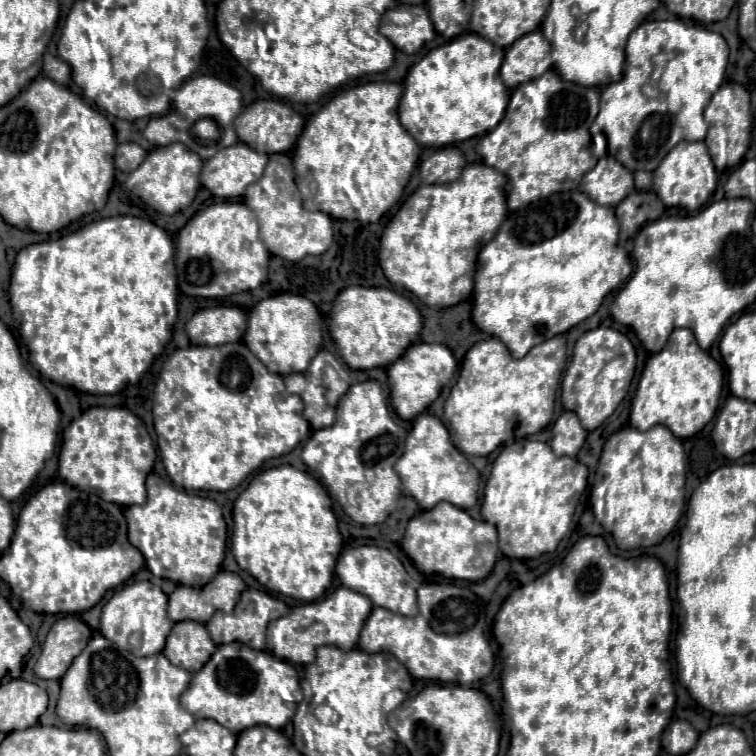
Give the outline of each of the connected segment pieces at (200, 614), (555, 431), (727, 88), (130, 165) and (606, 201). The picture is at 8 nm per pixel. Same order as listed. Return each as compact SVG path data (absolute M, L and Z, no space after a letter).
M220 571L202 589L178 585L168 601L168 617L172 621L192 619L206 623L214 611L234 611L244 589L246 583L240 579L240 575L230 571Z
M564 411L552 427L552 451L556 455L576 457L586 435L588 431L580 425L580 419L572 411Z
M724 83L712 97L710 105L704 111L708 123L708 135L704 139L708 153L722 173L730 167L736 167L750 145L750 131L752 131L752 113L750 113L750 93L740 83Z
M124 143L124 145L118 145L118 149L116 149L114 165L116 165L116 169L128 173L128 171L134 171L142 163L144 157L146 157L146 151L140 145Z
M606 155L584 175L579 189L586 191L596 203L614 207L634 191L634 173L622 167L612 155Z

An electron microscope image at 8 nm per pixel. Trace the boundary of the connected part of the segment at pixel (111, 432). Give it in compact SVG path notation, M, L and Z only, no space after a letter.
M90 407L64 429L58 475L80 491L90 491L100 499L130 507L146 501L144 481L154 459L152 439L132 411L124 407Z

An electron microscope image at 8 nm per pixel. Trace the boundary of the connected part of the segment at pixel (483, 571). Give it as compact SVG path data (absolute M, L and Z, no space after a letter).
M438 503L438 507L422 511L410 519L402 539L402 549L414 561L420 573L438 573L448 579L480 581L490 575L498 559L498 537L494 525L474 521L466 511L454 507L452 503Z

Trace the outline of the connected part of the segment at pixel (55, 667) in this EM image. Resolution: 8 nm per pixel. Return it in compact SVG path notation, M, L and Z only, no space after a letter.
M76 617L58 619L46 635L34 673L40 679L60 679L90 637L92 631L84 621Z

